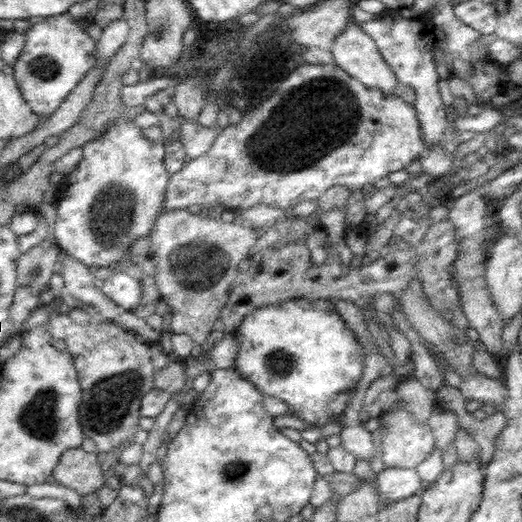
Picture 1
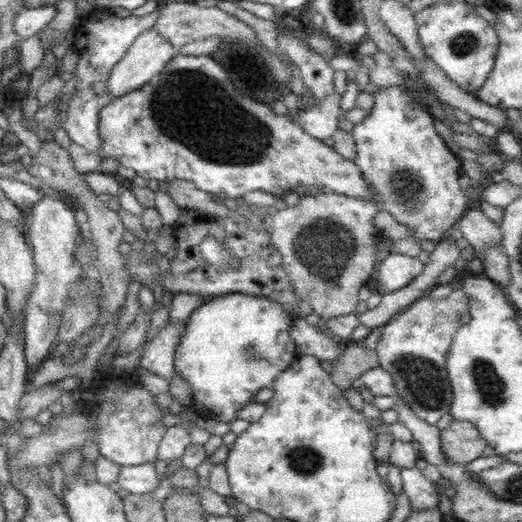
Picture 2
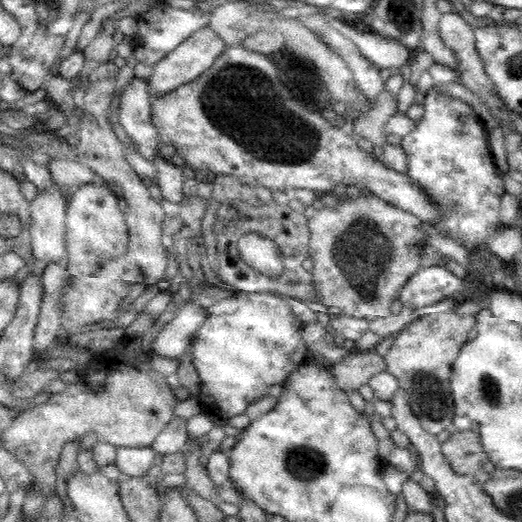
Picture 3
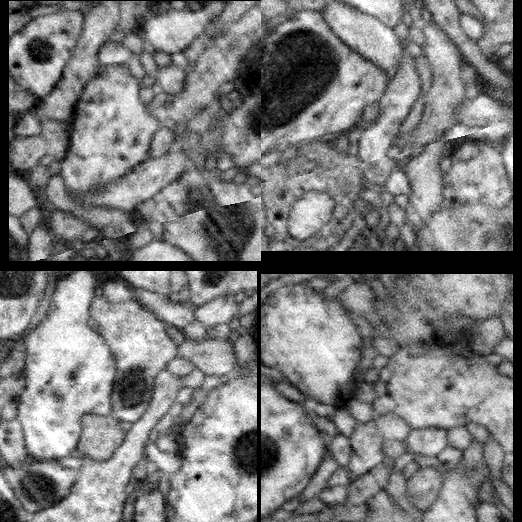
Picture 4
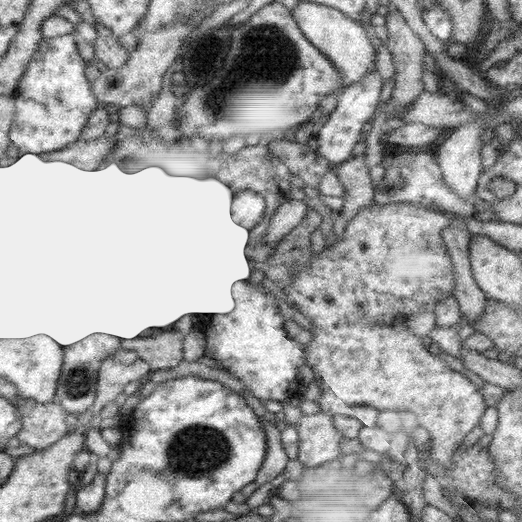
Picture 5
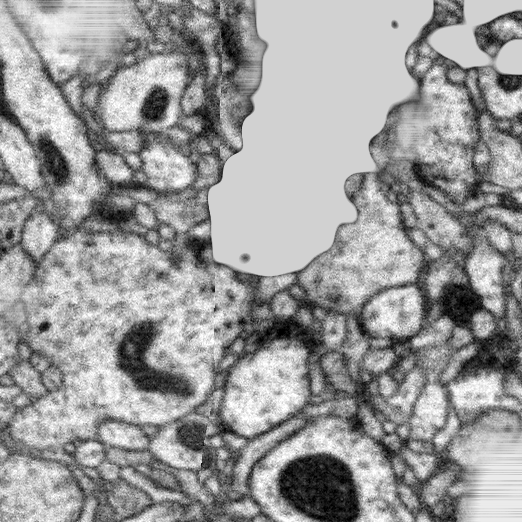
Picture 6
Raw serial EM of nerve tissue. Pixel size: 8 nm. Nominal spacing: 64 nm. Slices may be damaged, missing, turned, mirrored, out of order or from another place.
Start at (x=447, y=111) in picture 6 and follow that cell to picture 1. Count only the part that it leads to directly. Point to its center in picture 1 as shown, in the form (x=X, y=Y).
(x=117, y=191)

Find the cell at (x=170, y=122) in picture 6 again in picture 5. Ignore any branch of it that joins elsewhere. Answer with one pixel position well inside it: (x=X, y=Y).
(x=344, y=41)

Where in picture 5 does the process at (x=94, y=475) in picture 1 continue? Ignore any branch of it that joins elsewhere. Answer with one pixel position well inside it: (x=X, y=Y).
(x=44, y=425)

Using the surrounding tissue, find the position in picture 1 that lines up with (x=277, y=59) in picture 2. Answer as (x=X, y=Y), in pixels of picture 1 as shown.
(x=232, y=73)

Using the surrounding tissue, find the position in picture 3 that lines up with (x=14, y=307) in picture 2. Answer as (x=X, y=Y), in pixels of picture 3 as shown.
(x=28, y=282)

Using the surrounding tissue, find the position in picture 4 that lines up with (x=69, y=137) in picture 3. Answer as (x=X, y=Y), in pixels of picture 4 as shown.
(x=474, y=98)

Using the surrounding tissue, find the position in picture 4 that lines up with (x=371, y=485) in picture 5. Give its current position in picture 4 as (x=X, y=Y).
(x=425, y=487)

